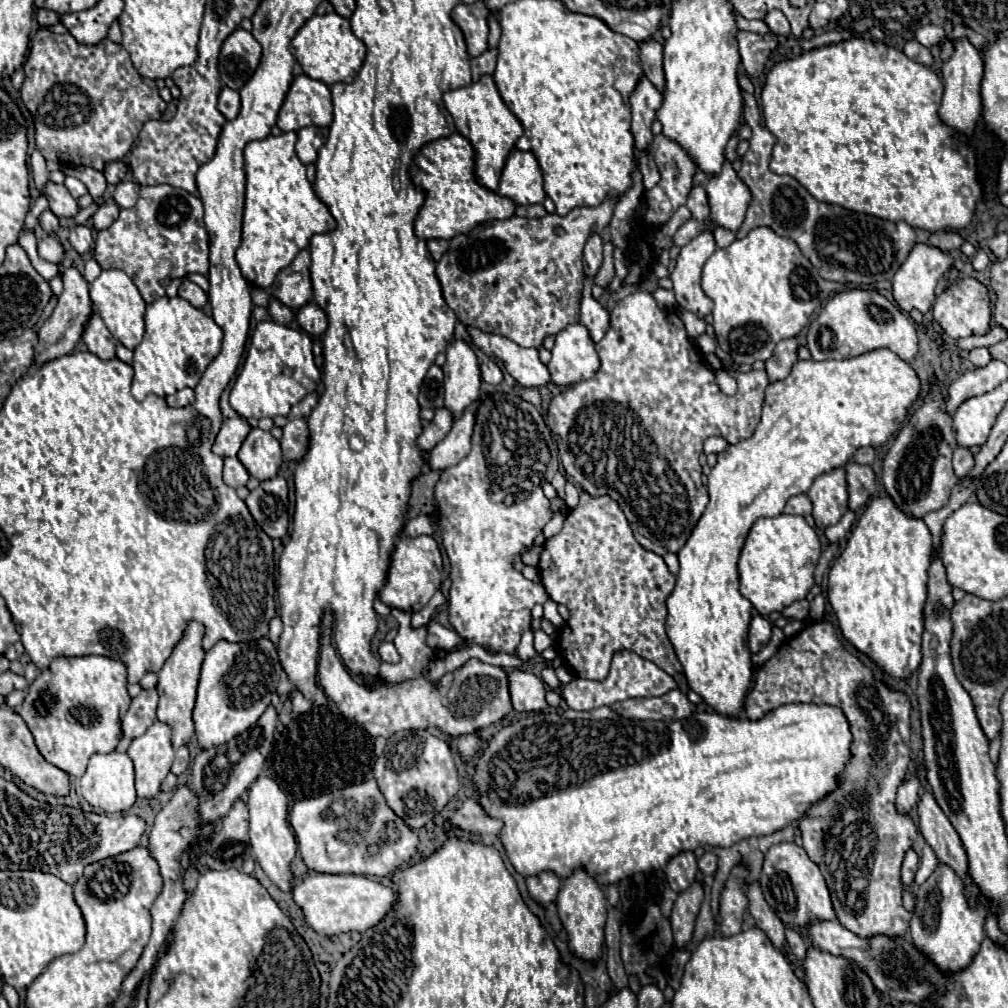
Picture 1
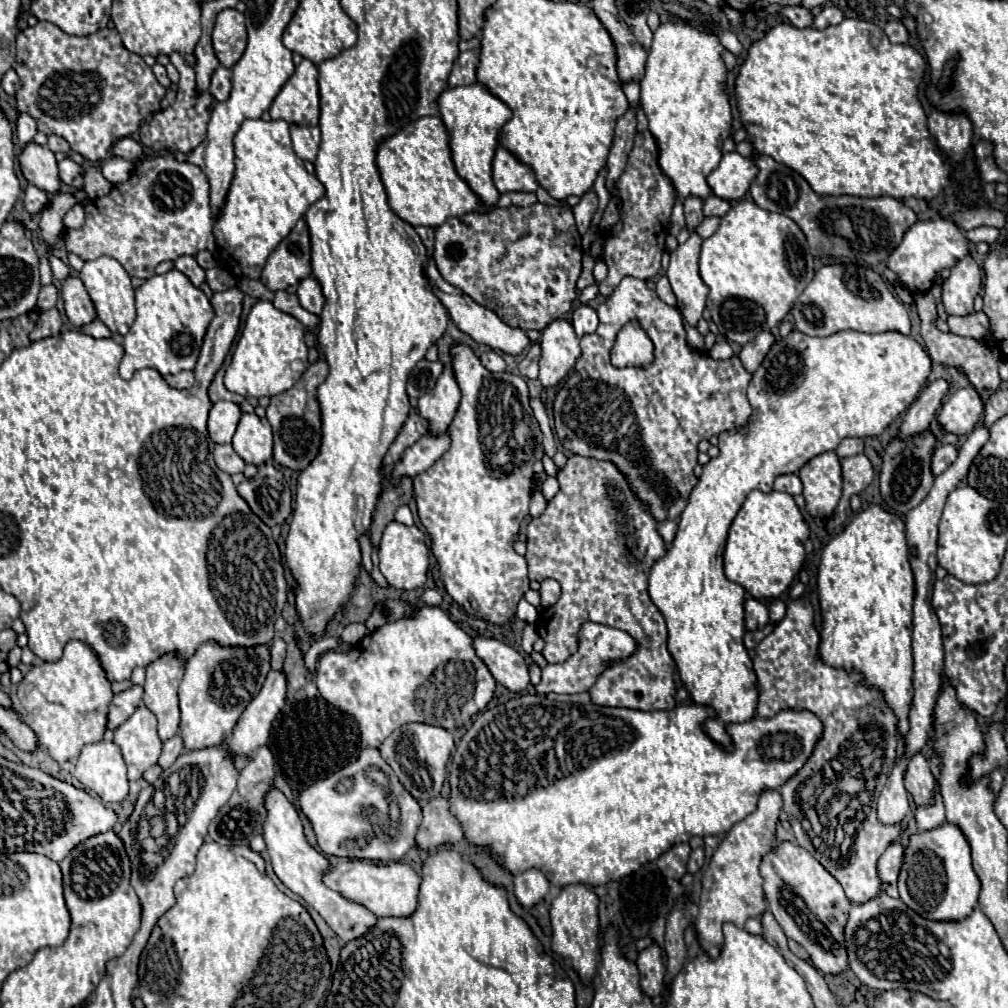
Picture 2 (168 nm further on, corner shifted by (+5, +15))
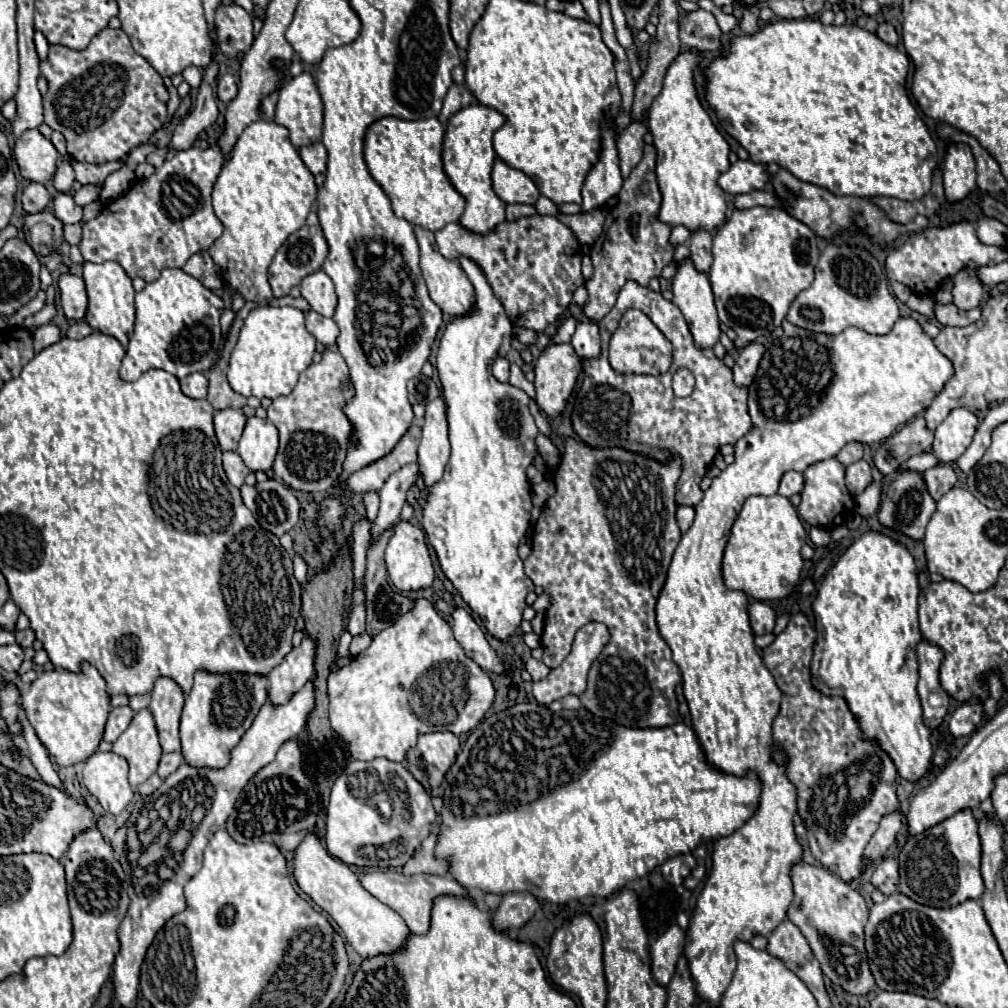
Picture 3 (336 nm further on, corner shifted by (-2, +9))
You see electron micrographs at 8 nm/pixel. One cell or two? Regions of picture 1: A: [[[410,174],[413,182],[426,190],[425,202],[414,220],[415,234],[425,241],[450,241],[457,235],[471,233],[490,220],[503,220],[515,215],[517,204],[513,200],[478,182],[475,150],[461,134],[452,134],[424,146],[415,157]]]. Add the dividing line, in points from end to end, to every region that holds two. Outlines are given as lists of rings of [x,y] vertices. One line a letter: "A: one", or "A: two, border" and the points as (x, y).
A: one

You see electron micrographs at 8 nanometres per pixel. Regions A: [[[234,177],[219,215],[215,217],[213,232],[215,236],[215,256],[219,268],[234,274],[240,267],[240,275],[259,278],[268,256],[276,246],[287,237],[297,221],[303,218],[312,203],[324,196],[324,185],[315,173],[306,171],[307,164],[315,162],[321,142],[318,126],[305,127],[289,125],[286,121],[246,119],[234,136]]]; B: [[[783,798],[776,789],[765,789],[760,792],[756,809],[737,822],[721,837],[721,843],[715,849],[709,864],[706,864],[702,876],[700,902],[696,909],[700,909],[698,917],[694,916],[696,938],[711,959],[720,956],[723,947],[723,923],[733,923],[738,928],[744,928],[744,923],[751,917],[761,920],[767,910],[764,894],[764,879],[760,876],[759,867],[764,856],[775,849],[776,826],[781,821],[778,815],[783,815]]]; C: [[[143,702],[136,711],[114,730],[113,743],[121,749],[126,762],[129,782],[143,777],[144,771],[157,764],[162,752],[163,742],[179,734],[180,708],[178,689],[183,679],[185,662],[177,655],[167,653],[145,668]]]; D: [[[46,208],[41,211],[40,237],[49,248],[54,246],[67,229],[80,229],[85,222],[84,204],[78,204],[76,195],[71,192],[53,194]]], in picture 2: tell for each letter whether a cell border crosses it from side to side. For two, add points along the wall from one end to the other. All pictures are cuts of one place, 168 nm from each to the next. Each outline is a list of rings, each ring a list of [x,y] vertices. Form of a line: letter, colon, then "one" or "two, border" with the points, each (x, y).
A: two, border (290, 125), (291, 147), (307, 163)
B: one
C: two, border (142, 704), (155, 716), (156, 732), (162, 742)
D: two, border (77, 204), (74, 204), (61, 219), (65, 229)

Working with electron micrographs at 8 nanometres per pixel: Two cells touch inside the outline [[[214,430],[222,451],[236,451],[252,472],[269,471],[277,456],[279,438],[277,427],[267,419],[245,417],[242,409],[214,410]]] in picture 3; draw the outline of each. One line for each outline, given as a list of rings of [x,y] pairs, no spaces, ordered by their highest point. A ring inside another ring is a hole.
[[[242,409],[214,410],[214,430],[222,451],[236,451],[247,422]]]
[[[253,416],[247,419],[236,452],[252,472],[269,471],[277,456],[277,427],[267,419]]]

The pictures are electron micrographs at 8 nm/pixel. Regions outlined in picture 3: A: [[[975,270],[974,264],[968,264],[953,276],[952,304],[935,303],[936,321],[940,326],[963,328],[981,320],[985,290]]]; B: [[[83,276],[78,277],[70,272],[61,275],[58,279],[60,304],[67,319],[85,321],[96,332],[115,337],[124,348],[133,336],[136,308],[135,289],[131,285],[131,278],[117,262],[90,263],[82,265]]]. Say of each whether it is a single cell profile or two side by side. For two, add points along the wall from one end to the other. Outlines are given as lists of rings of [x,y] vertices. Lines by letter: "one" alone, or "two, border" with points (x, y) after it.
A: two, border (951, 304), (962, 310), (981, 305)
B: two, border (82, 276), (87, 297), (84, 320)

